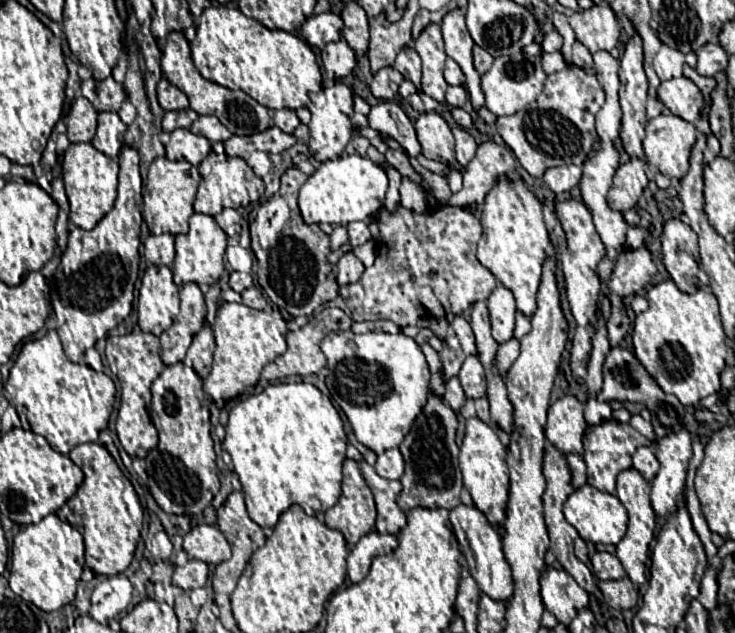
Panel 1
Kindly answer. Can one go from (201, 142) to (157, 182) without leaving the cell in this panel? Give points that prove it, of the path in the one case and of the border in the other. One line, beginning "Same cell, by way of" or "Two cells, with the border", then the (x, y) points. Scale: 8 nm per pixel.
Two cells, with the border (165, 156), (167, 157), (167, 159), (173, 161), (186, 160), (186, 162), (190, 162), (192, 166), (198, 167)

